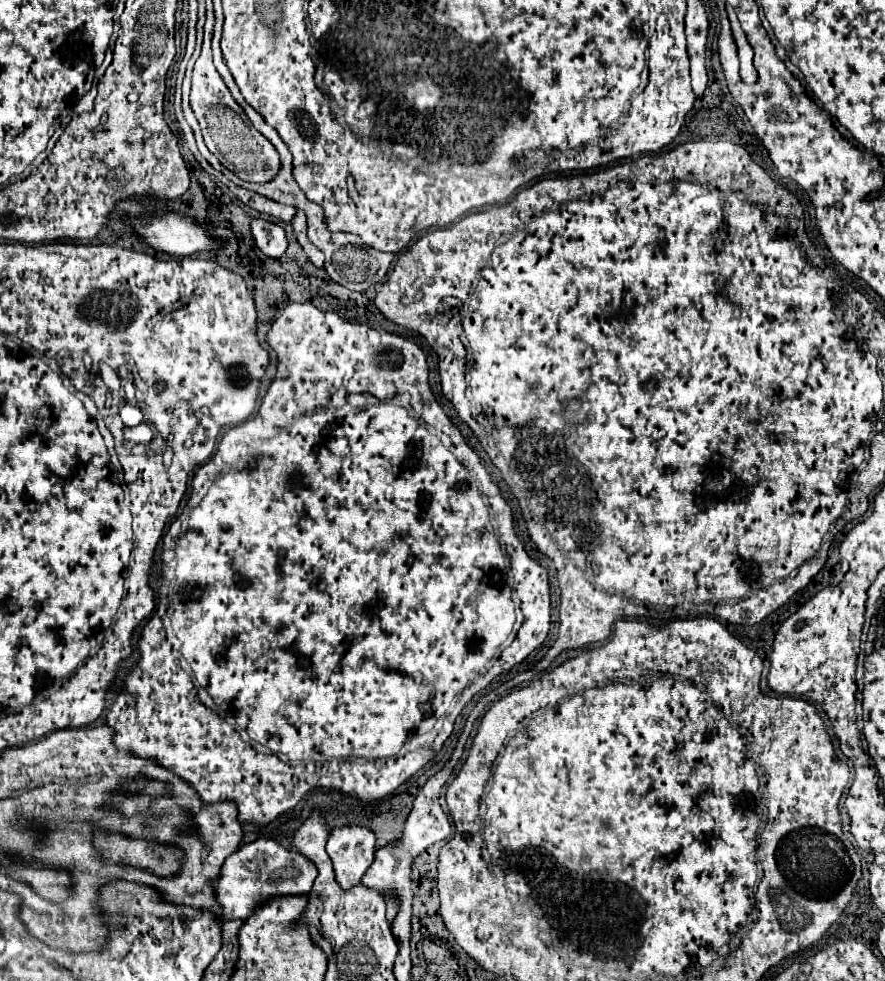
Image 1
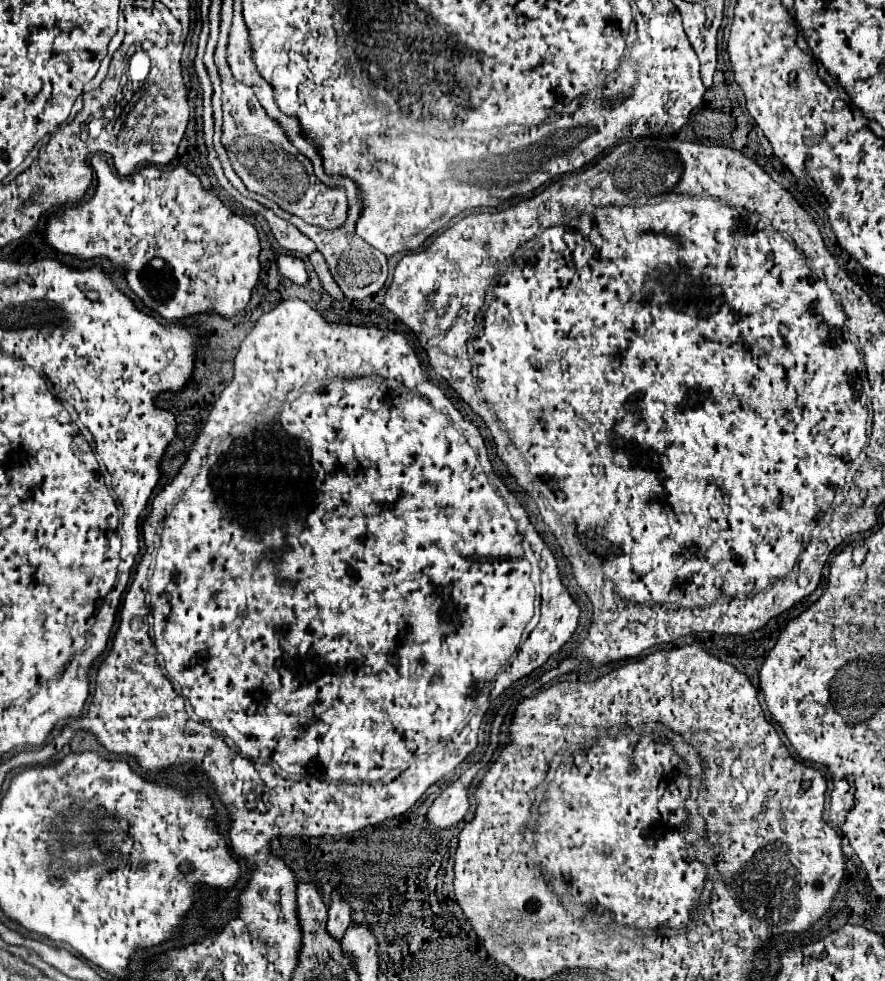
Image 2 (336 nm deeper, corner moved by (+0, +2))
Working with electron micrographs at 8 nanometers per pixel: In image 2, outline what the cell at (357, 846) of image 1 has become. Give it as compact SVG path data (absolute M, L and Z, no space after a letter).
M339 892L331 894L331 904L329 904L329 920L327 920L327 928L329 934L333 936L333 940L341 940L347 926L351 922L351 908L345 900L341 900Z

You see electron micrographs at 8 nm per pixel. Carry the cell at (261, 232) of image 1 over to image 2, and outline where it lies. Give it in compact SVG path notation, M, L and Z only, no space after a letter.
M279 256L277 258L277 266L279 266L279 272L289 278L293 284L297 286L305 286L309 282L309 276L307 276L307 270L305 270L305 264L301 258L295 258L295 256Z

